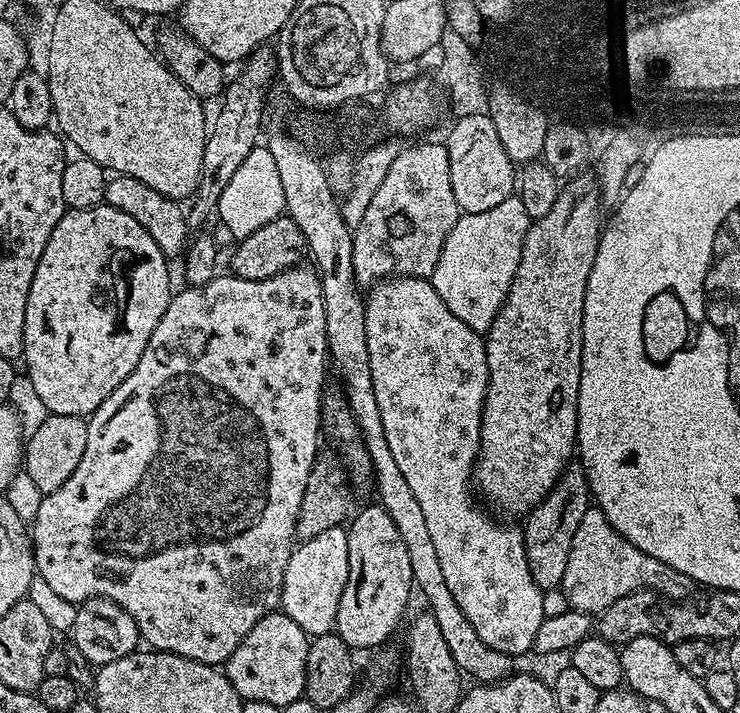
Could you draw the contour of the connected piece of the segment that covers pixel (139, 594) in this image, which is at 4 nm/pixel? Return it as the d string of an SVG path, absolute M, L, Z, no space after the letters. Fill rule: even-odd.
M304 267L287 268L282 274L274 274L274 278L261 280L242 280L232 274L218 274L201 288L181 287L181 292L169 299L166 314L162 314L158 326L154 326L154 334L150 334L150 342L146 350L142 350L138 366L134 366L131 374L107 396L102 406L87 417L88 433L82 462L78 462L74 474L70 474L58 490L44 495L38 514L30 521L36 571L54 593L77 606L91 596L113 600L130 614L130 618L134 618L141 641L157 652L223 666L258 621L280 608L282 578L296 540L296 519L302 506L302 494L312 465L316 463L316 447L322 441L320 403L324 401L326 391L324 364L326 368L329 363L322 282L315 267Z

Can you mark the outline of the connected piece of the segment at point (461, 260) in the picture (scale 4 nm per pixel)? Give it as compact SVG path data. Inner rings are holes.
M513 195L506 202L498 202L491 210L482 210L482 214L465 212L458 218L454 230L446 238L442 246L442 254L438 258L438 266L434 266L434 274L430 277L434 290L438 290L442 302L450 306L454 318L462 318L470 330L484 334L494 322L498 310L508 297L510 286L514 282L514 274L518 270L518 262L522 258L522 246L528 233L529 218L526 206L522 206L520 197Z

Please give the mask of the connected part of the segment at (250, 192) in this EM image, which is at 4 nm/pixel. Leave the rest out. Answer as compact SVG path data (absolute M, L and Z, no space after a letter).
M257 146L250 150L242 161L242 166L234 173L234 178L226 185L219 202L218 220L230 228L236 238L254 234L258 226L266 226L284 212L282 181L278 179L278 166L274 166L274 154L267 146Z

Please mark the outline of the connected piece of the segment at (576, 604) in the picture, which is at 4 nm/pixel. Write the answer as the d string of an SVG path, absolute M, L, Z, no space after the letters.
M588 507L574 534L570 562L566 562L566 574L559 587L569 609L573 612L603 614L606 606L618 602L618 598L645 590L658 592L670 600L687 600L693 595L694 582L686 578L686 574L678 574L674 566L666 566L658 562L658 558L642 554L634 542L626 542L626 538L622 538L622 534L610 526L606 514L602 514L600 508Z

